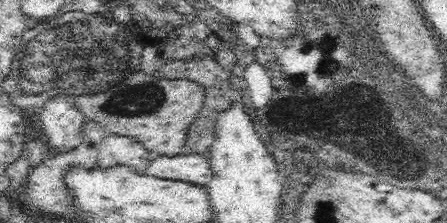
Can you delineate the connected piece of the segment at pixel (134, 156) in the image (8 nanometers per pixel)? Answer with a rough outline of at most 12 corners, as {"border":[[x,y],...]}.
{"border":[[107,134],[100,169],[126,166],[144,174],[148,150],[137,138]]}

